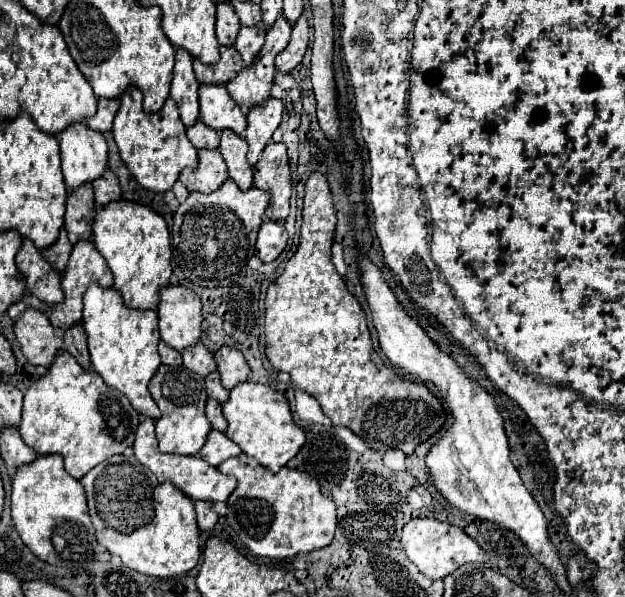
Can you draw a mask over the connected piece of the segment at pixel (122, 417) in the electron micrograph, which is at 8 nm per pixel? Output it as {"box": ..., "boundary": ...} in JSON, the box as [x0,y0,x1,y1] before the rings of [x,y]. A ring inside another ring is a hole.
{"box":[19,350,139,480],"boundary":[[[59,350],[47,372],[25,392],[19,432],[23,440],[35,448],[37,454],[61,454],[65,458],[65,470],[79,480],[83,474],[87,474],[87,470],[107,460],[109,456],[123,454],[123,450],[133,444],[137,426],[139,412],[119,390],[107,386],[95,370],[83,368],[67,350]]]}

